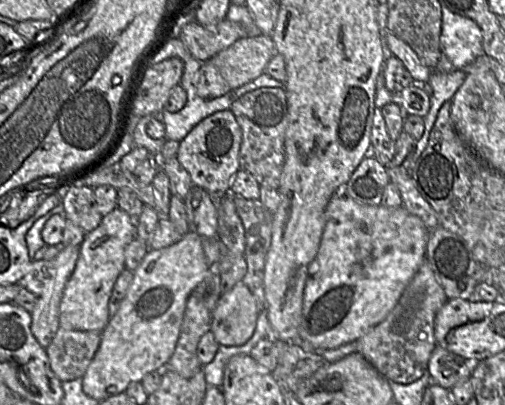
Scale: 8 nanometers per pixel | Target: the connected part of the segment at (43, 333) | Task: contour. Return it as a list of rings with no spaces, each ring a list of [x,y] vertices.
[[[67,246],[51,260],[32,260],[28,272],[18,284],[35,296],[35,306],[31,314],[31,332],[44,349],[48,347],[59,328],[59,304],[66,282],[72,274],[80,246]]]

